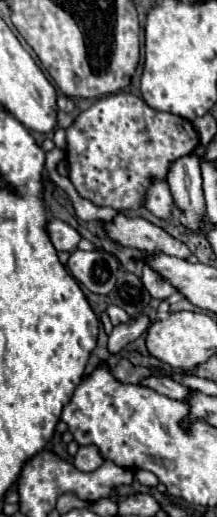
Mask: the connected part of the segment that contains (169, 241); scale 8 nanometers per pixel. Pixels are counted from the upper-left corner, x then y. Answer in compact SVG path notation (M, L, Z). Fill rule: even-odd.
M117 214L113 222L105 224L105 228L119 244L141 252L163 252L177 258L191 256L191 250L181 240L143 218L127 218L125 214Z

